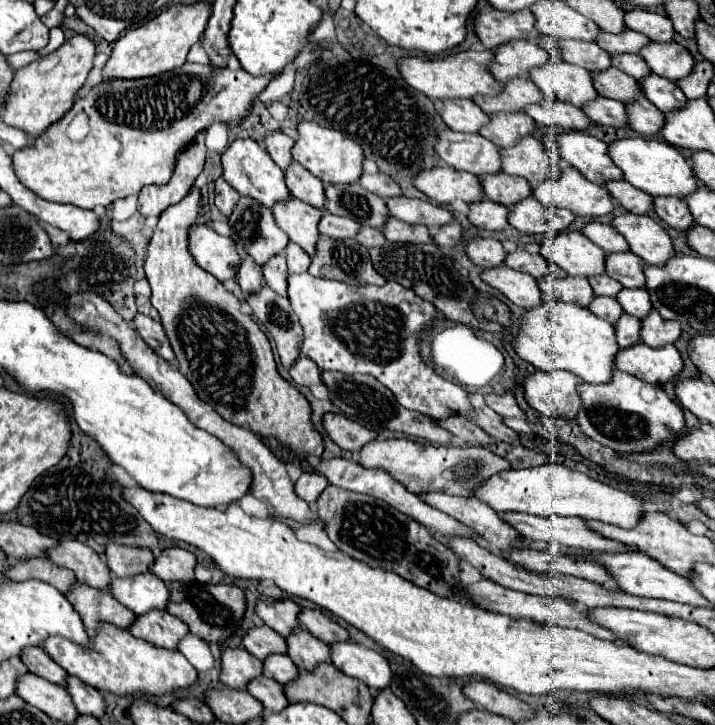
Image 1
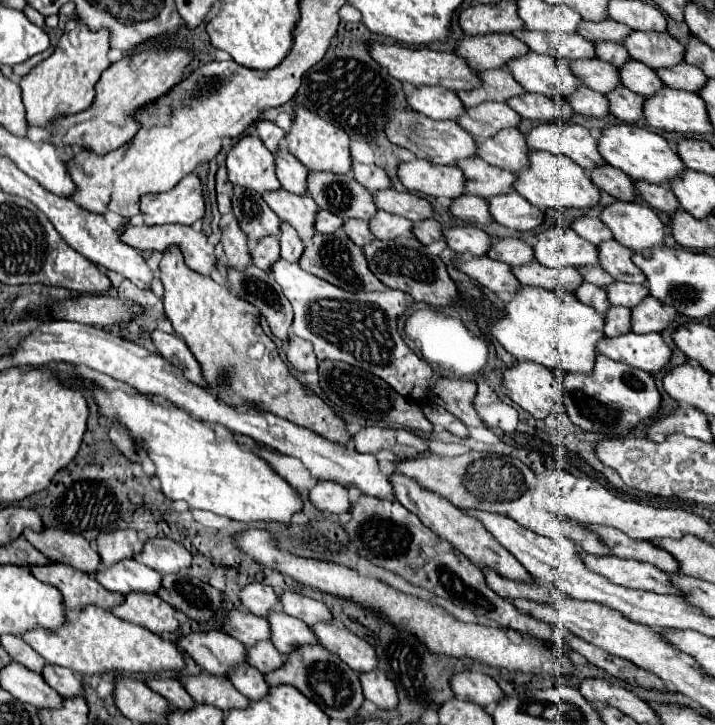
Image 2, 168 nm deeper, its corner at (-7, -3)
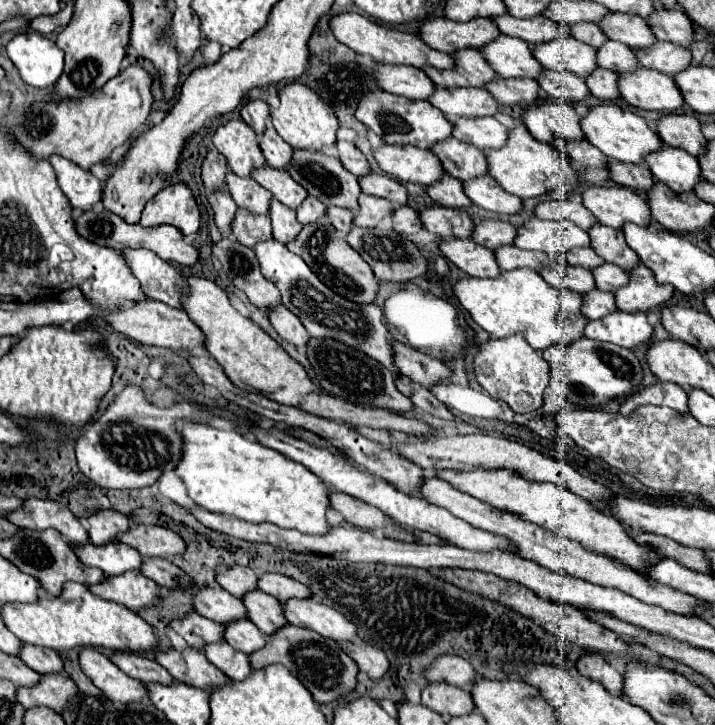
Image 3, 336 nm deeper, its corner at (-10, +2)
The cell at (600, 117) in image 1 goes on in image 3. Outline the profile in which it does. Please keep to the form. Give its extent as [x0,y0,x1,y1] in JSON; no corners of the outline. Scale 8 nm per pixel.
[538,70,590,102]

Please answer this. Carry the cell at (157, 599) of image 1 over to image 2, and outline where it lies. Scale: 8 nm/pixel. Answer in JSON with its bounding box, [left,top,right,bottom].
[93,559,161,595]

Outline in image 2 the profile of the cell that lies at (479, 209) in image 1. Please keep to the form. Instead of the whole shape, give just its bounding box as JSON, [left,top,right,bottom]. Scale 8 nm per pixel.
[449,193,491,225]

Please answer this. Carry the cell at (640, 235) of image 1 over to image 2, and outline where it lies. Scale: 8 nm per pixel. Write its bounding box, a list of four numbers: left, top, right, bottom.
[599,201,665,251]

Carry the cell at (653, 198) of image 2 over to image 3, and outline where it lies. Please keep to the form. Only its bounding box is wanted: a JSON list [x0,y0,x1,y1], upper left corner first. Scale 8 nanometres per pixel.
[608,160,656,192]

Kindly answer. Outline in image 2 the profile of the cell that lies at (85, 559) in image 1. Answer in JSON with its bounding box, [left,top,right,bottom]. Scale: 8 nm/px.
[23,527,101,573]

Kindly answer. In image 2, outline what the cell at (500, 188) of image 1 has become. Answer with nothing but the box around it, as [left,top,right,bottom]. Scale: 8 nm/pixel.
[457,157,515,199]

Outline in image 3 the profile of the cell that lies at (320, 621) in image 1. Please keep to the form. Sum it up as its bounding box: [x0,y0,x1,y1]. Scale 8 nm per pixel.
[260,572,312,604]

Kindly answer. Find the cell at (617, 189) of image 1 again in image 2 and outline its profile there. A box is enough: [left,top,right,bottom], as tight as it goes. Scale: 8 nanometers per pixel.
[589,165,635,201]

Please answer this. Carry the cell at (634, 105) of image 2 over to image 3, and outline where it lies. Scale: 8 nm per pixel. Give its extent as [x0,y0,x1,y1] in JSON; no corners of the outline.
[586,68,620,102]

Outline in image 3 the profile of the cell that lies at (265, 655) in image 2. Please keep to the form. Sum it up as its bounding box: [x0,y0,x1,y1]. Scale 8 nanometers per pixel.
[224,620,266,654]

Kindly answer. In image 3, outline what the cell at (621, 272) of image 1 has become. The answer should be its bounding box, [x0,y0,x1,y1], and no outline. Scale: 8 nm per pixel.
[588,224,640,272]

